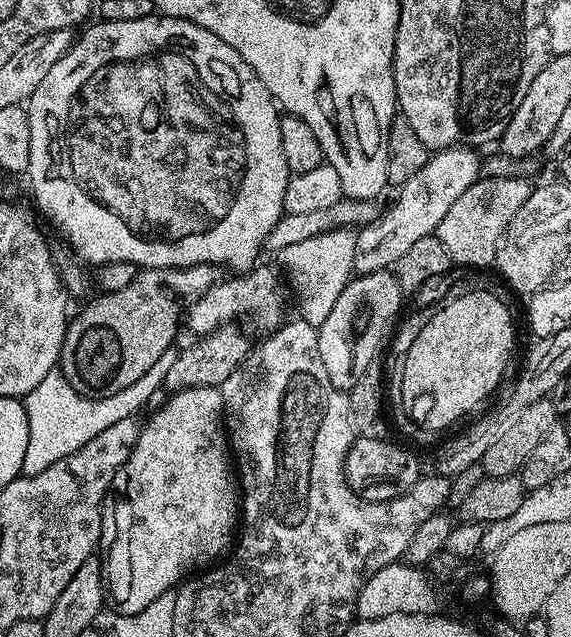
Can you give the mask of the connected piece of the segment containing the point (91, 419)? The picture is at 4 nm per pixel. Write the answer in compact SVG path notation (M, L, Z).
M173 350L165 351L160 361L156 361L156 365L152 365L152 369L148 369L148 373L140 377L140 381L128 385L128 389L120 389L120 393L112 393L112 397L103 399L90 399L82 395L76 389L72 389L61 370L50 371L48 377L44 377L44 381L40 381L40 385L36 385L36 389L32 389L32 393L24 397L30 436L28 453L24 453L22 474L44 473L44 469L48 469L48 465L56 465L60 457L68 457L76 453L80 445L88 445L88 441L92 441L96 433L104 433L108 425L116 425L116 421L137 416L137 411L157 393L158 387L160 391L174 357Z

